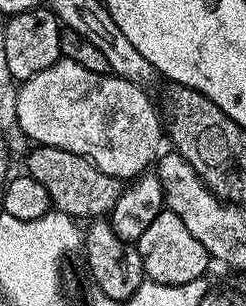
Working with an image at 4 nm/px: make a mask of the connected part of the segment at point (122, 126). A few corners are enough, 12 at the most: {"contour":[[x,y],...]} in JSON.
{"contour":[[59,59],[21,82],[17,128],[119,179],[155,164],[143,86]]}

